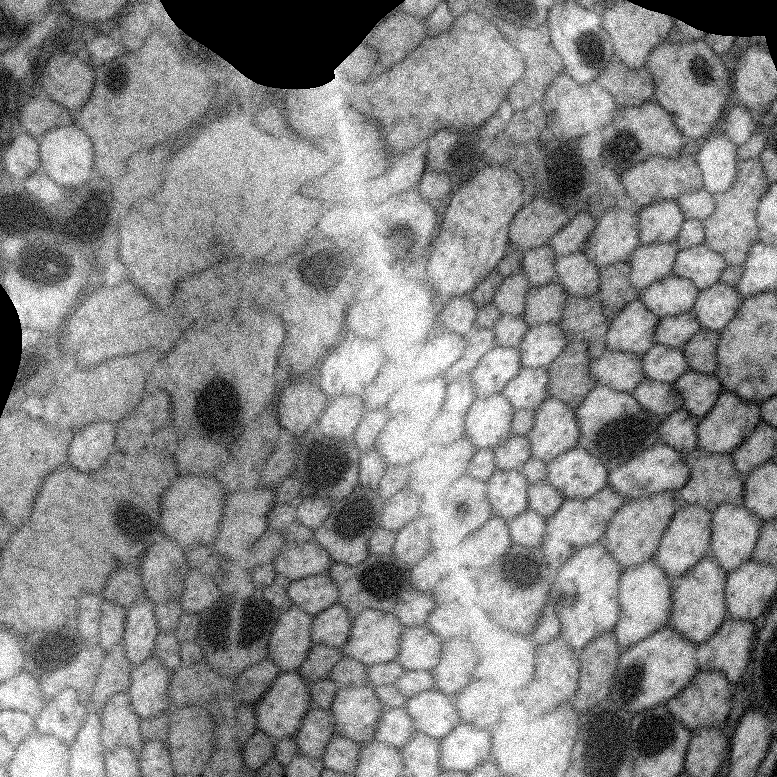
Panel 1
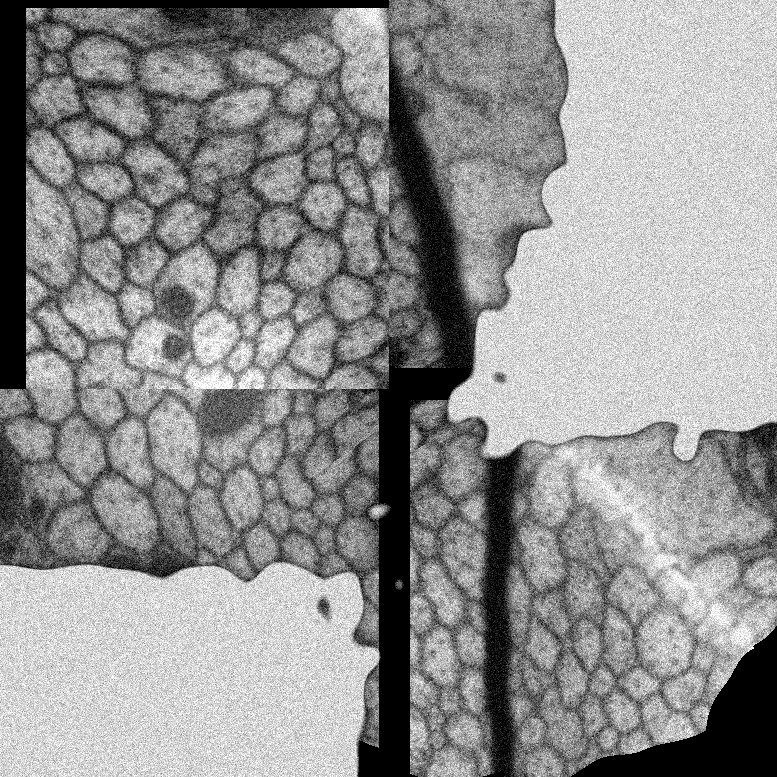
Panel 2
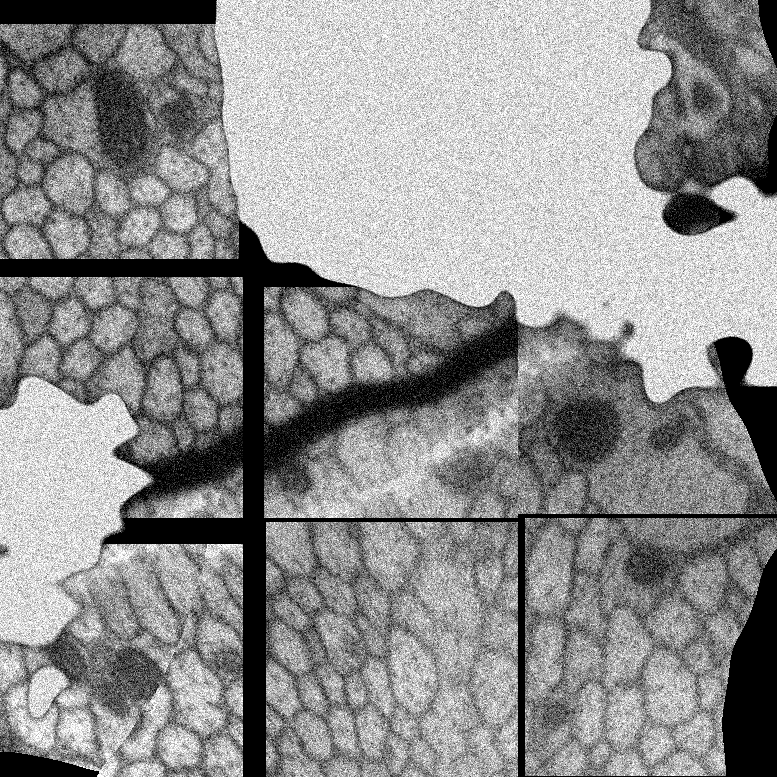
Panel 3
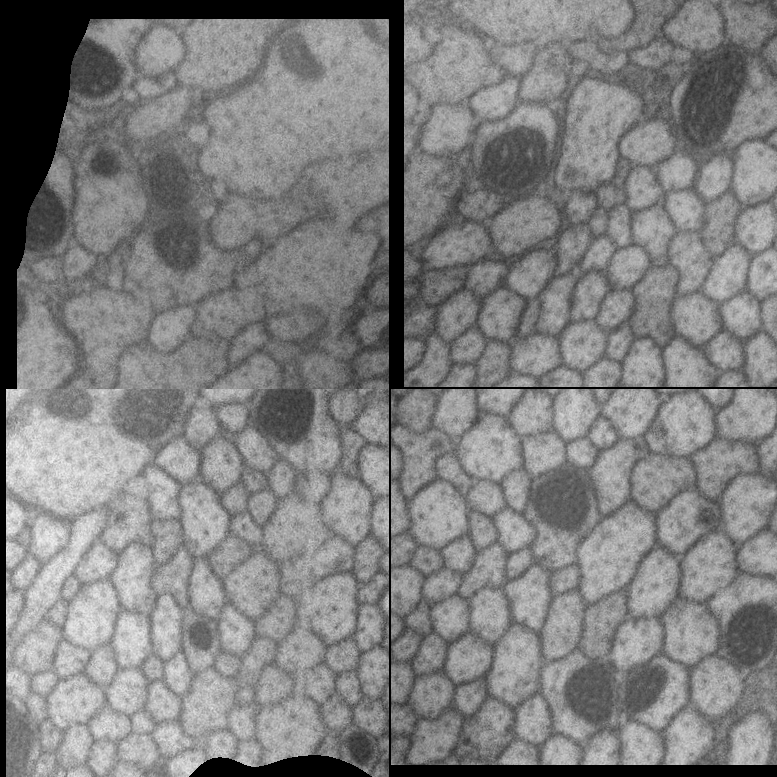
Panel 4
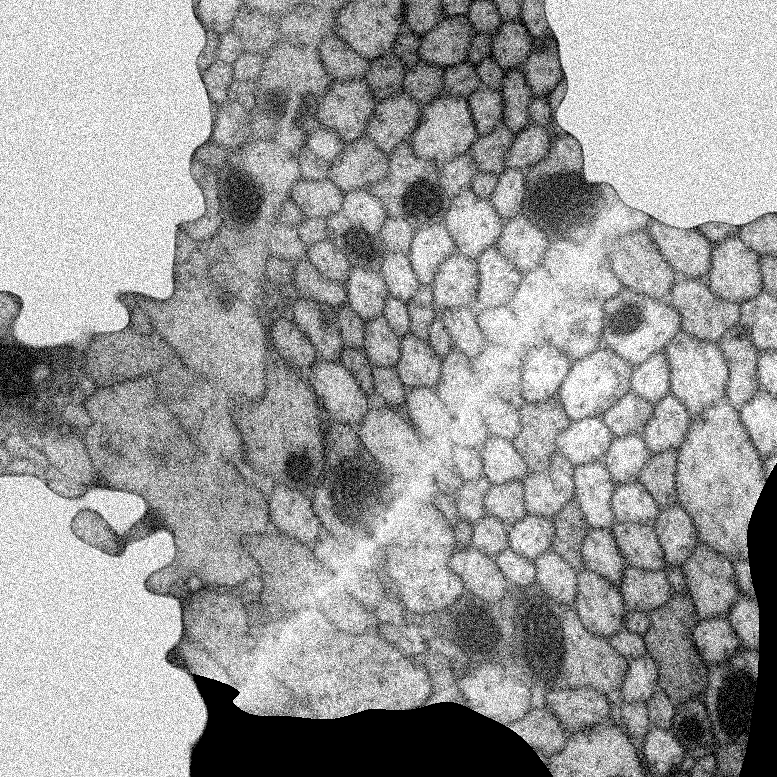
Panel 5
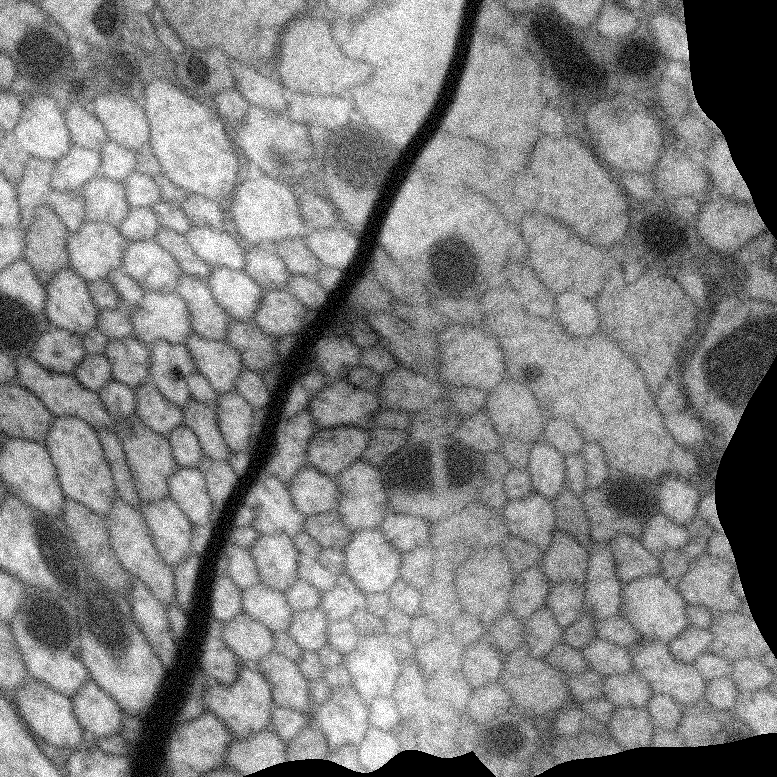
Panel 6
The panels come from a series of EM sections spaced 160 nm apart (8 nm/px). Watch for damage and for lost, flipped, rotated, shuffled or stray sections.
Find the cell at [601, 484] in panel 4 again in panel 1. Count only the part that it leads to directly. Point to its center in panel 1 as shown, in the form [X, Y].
[581, 523]

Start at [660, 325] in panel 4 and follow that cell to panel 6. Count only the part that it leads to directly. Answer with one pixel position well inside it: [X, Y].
[43, 241]

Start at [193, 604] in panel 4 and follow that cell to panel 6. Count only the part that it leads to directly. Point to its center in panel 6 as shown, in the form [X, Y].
[533, 519]

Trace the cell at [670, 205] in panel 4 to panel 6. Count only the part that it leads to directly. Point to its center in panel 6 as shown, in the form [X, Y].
[75, 166]

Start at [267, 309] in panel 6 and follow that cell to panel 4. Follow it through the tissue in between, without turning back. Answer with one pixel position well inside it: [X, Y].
[460, 314]

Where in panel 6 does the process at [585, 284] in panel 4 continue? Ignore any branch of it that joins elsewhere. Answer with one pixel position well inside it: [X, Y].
[153, 271]

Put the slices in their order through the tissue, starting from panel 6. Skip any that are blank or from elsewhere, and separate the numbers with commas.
6, 1, 2, 5, 3, 4

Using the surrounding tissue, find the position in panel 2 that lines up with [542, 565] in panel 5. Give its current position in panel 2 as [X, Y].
[217, 85]

